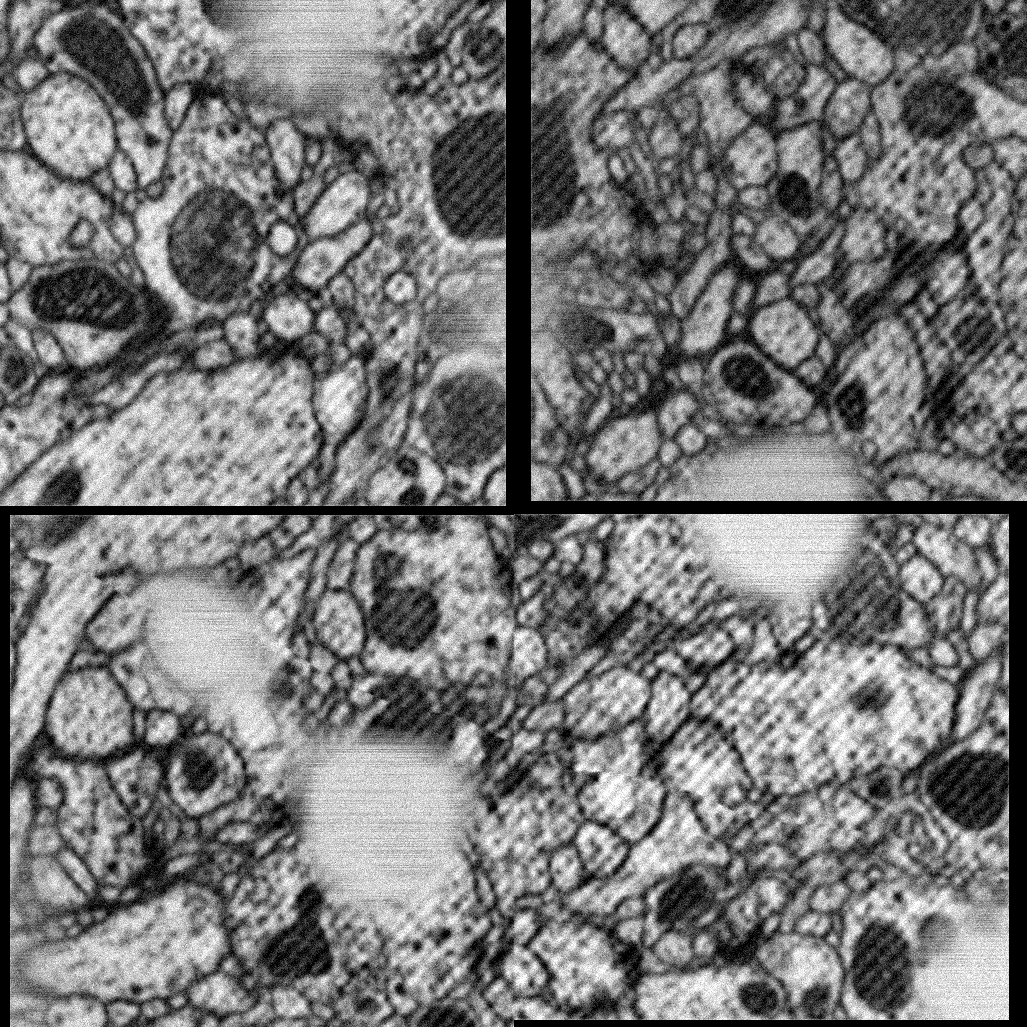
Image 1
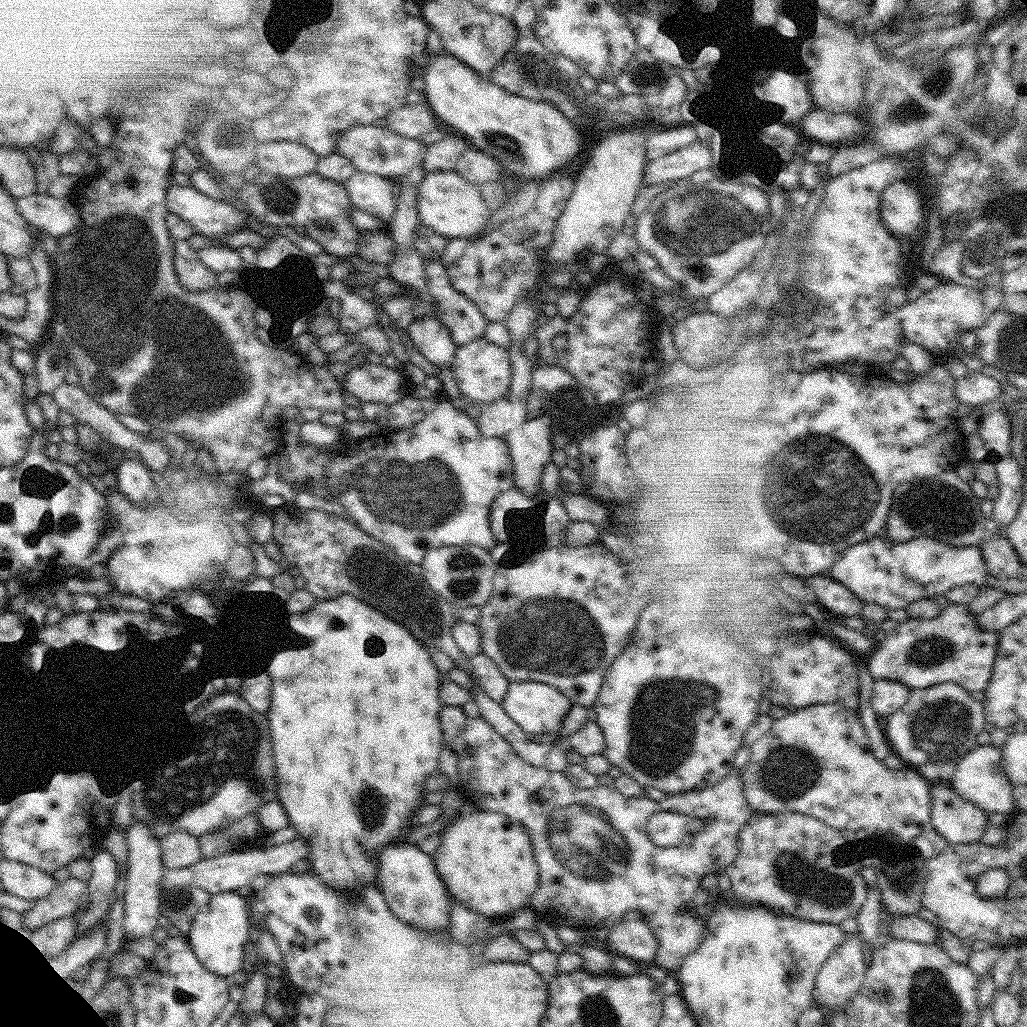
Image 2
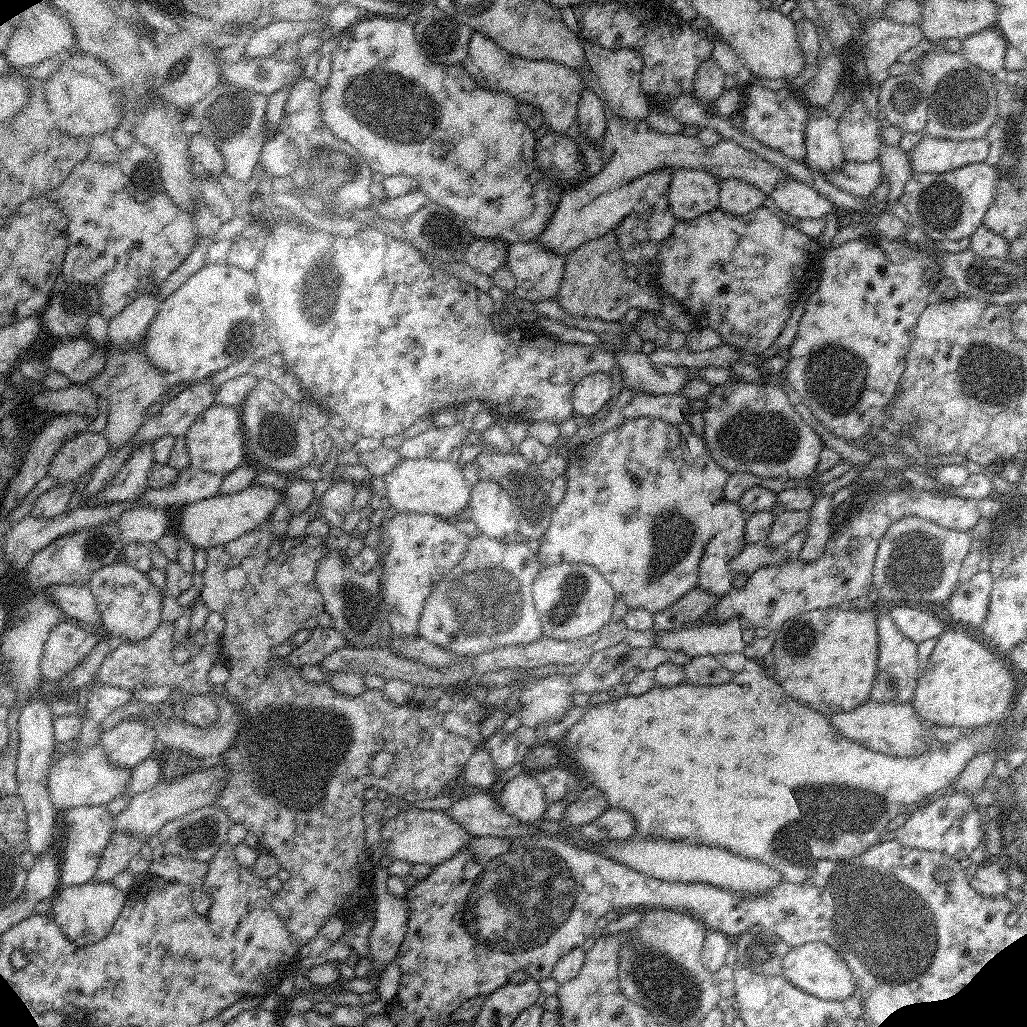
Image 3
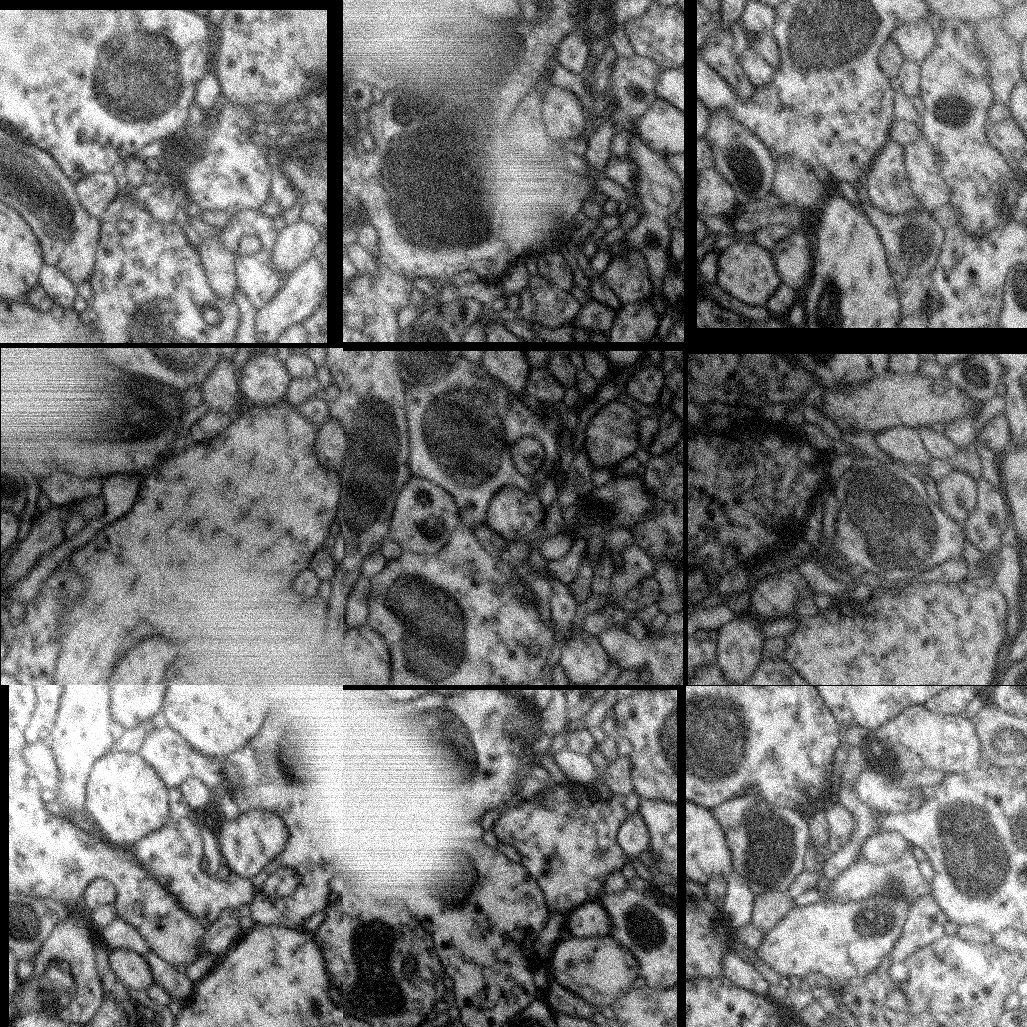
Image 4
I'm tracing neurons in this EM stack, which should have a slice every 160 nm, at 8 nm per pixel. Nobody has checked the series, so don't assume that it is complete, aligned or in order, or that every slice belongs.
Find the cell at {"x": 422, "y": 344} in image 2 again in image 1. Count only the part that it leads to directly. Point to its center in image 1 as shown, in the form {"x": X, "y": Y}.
{"x": 703, "y": 333}

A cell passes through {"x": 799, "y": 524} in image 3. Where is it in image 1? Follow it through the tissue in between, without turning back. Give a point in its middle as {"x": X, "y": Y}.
{"x": 322, "y": 680}

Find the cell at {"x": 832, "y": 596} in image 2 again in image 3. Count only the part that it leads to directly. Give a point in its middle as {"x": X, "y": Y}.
{"x": 736, "y": 196}

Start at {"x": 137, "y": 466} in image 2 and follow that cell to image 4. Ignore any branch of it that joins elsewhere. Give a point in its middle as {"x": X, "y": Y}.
{"x": 294, "y": 245}

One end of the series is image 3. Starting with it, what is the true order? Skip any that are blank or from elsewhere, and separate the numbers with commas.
3, 1, 4, 2

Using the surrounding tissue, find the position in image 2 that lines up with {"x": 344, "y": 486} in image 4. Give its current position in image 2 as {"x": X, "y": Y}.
{"x": 397, "y": 621}

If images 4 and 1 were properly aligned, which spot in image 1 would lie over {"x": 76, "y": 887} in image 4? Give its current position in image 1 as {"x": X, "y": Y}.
{"x": 17, "y": 783}

